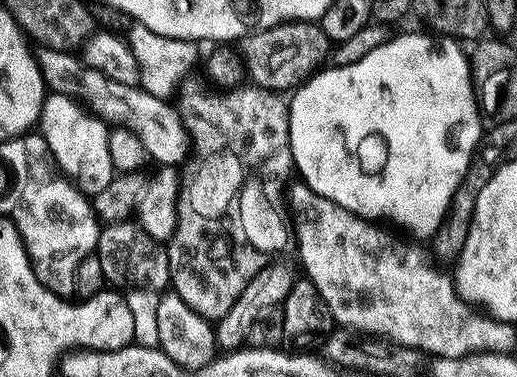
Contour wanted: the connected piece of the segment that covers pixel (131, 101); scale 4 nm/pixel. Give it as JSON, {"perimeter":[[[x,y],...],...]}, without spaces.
{"perimeter":[[[40,47],[37,52],[39,69],[43,75],[43,82],[51,92],[65,94],[69,98],[79,101],[93,116],[98,116],[104,124],[116,128],[127,128],[137,138],[141,138],[141,146],[145,146],[148,157],[156,160],[159,166],[179,166],[189,154],[189,141],[178,111],[168,101],[161,98],[153,98],[153,94],[146,92],[141,86],[125,86],[125,82],[113,82],[106,74],[90,68],[83,63],[78,55],[71,52],[62,52],[52,48]]]}

